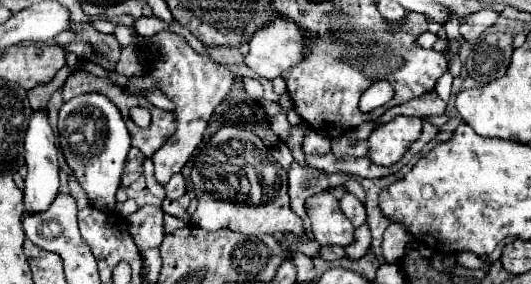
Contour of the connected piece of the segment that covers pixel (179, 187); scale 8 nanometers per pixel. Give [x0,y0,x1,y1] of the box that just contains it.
[165,175,185,199]

